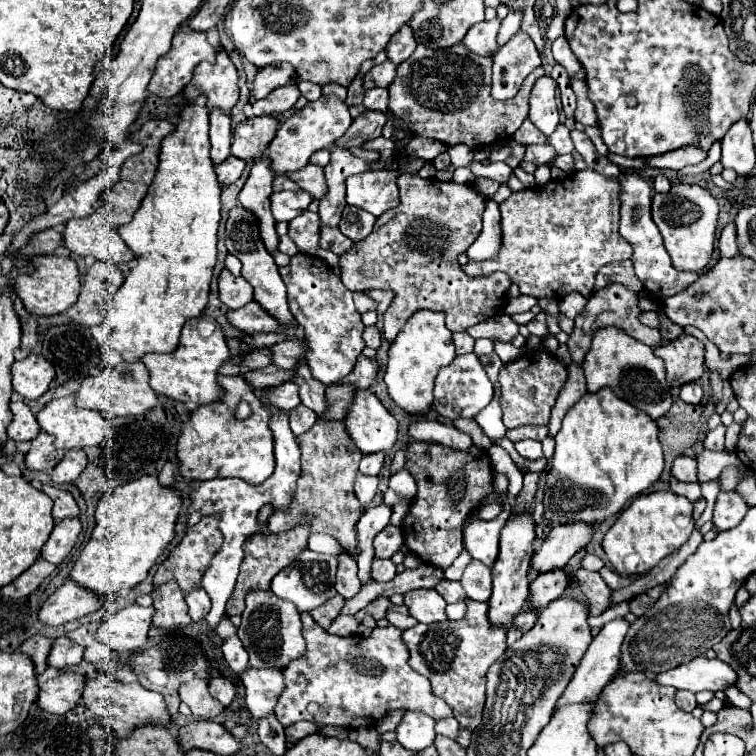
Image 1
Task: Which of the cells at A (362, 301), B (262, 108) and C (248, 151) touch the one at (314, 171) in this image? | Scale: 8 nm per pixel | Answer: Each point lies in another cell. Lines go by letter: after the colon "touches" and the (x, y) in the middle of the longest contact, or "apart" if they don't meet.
A: apart
B: apart
C: apart

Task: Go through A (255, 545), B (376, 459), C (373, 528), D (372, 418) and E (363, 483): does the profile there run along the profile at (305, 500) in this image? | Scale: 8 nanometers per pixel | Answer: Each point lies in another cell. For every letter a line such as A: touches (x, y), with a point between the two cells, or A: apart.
A: touches (295, 527)
B: touches (359, 462)
C: touches (356, 534)
D: touches (349, 438)
E: touches (354, 491)

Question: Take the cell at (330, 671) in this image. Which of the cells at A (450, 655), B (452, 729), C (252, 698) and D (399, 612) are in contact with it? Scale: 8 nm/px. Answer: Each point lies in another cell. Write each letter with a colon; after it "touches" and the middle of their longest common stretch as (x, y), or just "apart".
A: touches (424, 676)
B: touches (444, 718)
C: touches (281, 691)
D: touches (397, 626)

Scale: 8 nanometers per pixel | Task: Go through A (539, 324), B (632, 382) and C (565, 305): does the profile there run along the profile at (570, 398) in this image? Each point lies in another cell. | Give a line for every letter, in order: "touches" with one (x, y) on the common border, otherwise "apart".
A: apart
B: touches (584, 378)
C: apart

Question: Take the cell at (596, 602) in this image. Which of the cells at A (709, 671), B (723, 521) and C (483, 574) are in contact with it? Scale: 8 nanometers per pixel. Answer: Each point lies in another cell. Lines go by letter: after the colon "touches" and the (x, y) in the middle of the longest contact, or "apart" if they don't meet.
A: apart
B: apart
C: apart

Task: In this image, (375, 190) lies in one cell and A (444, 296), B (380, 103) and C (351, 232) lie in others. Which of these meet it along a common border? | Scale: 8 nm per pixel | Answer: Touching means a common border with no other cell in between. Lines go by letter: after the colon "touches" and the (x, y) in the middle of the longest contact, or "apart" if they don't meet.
A: touches (399, 197)
B: apart
C: touches (362, 209)

